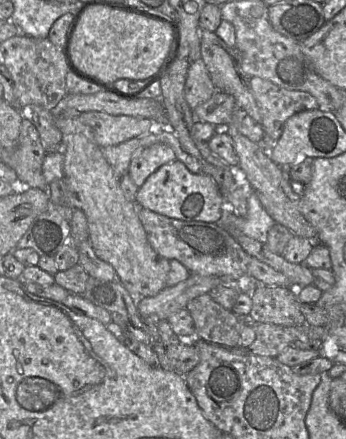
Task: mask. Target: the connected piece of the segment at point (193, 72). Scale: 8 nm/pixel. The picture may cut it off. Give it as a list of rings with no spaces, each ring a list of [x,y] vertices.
[[[199,57],[191,62],[184,87],[184,98],[189,107],[195,109],[208,101],[216,91],[204,61]]]

